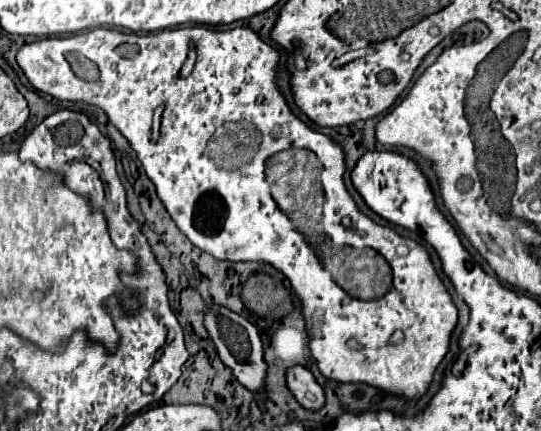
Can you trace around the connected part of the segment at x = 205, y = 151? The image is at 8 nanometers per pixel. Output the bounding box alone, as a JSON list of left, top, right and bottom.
[17,25,457,398]

